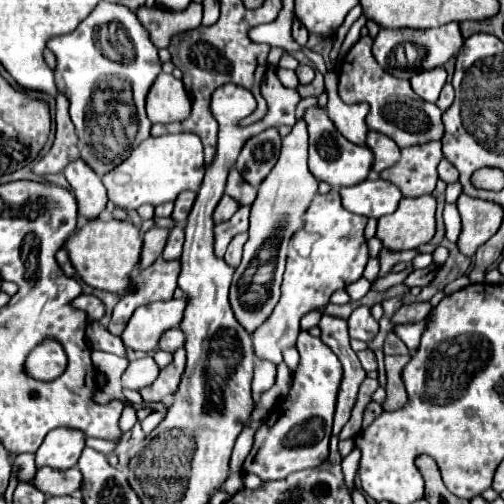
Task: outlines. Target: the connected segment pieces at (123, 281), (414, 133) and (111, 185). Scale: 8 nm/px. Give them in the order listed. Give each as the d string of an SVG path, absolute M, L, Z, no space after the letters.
M117 219L87 221L65 243L69 259L77 269L77 275L81 275L87 285L101 291L113 291L117 295L127 293L127 289L135 291L133 275L139 271L141 247L143 247L141 231L131 221L117 221Z
M369 35L361 37L343 59L339 73L339 97L343 99L343 103L367 103L371 107L367 115L369 129L385 133L399 147L439 141L443 137L441 109L435 103L425 103L423 99L417 99L407 79L397 79L389 75L383 67L379 67L371 53L371 45L373 39Z
M177 133L177 135L161 135L161 137L149 137L147 141L141 143L141 147L135 147L131 157L125 159L117 169L107 173L103 177L103 185L107 187L109 201L113 201L121 209L137 209L143 203L151 205L161 205L167 201L175 201L181 191L199 191L205 175L205 165L203 165L203 145L199 135L195 133Z

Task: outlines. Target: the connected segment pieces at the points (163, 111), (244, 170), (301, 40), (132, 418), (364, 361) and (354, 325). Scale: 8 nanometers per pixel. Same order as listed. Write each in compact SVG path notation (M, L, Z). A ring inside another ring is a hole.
M161 73L147 93L147 117L151 123L183 121L191 113L191 99L179 79Z
M265 129L253 135L241 149L237 157L237 169L251 185L259 185L275 167L281 151L281 137L277 129Z
M293 17L293 27L291 27L291 35L293 35L293 39L295 39L295 43L299 43L301 47L307 43L307 37L309 37L309 33L305 31L305 25L297 19L297 17Z
M125 403L123 415L121 415L121 431L129 431L137 423L137 409L131 403Z
M371 349L359 351L357 355L359 355L359 361L361 361L361 365L363 365L365 371L377 371L377 359L375 359L375 355L373 355Z
M359 307L351 313L349 317L349 335L351 339L359 339L359 341L373 341L373 337L379 331L379 323L373 319L371 309L369 307Z

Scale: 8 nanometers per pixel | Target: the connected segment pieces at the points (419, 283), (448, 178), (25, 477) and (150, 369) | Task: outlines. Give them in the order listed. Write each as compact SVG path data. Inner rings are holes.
M419 269L419 271L411 271L403 283L407 287L425 287L431 283L433 277L435 277L435 269Z
M441 159L441 163L439 163L439 179L443 179L445 183L453 183L459 179L457 169L447 159Z
M21 453L17 457L13 457L13 463L11 463L13 471L17 473L17 481L19 483L31 483L37 467L35 467L35 455L33 453Z
M143 357L139 361L131 361L127 371L121 375L123 377L123 389L133 389L139 391L141 387L147 387L157 379L159 367L153 361L153 357Z

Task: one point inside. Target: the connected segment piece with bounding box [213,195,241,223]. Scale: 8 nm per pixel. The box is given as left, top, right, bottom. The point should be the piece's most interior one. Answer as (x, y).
(227, 206)

